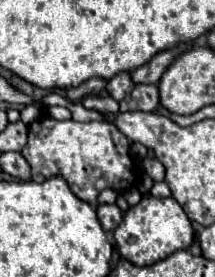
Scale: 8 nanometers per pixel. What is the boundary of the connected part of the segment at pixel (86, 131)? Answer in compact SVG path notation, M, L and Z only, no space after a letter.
M44 115L28 125L28 143L22 149L24 159L32 167L34 181L46 181L48 177L64 177L76 197L88 201L92 207L98 203L102 189L114 189L124 193L136 183L130 157L130 139L120 129L106 121L56 121Z

